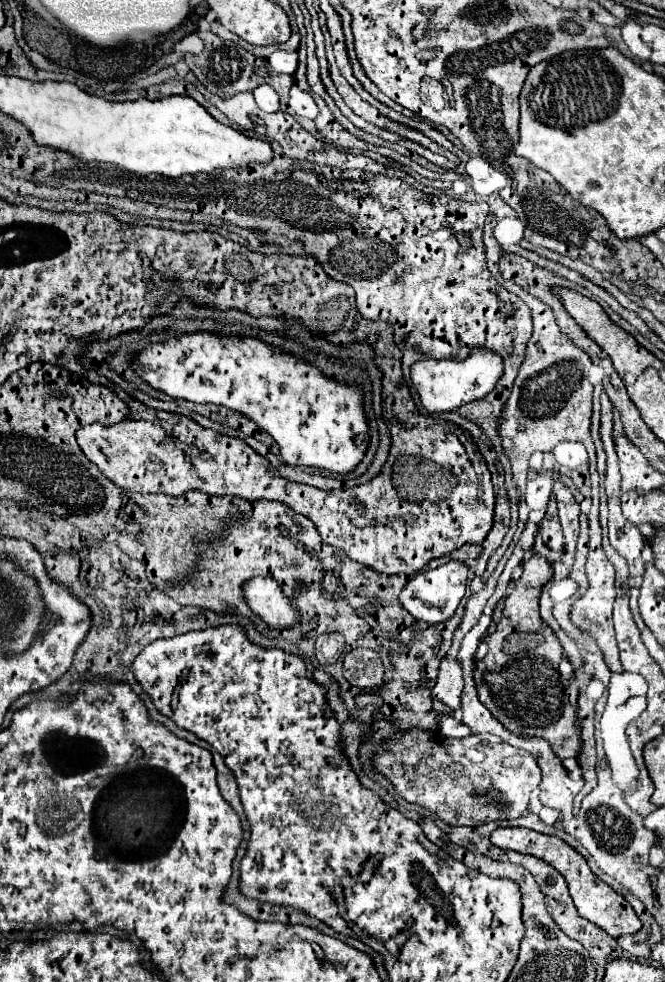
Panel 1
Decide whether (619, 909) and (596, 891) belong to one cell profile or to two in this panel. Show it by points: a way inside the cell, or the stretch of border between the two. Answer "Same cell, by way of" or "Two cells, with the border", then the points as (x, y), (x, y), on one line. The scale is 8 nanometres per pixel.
Same cell, by way of (606, 899)

